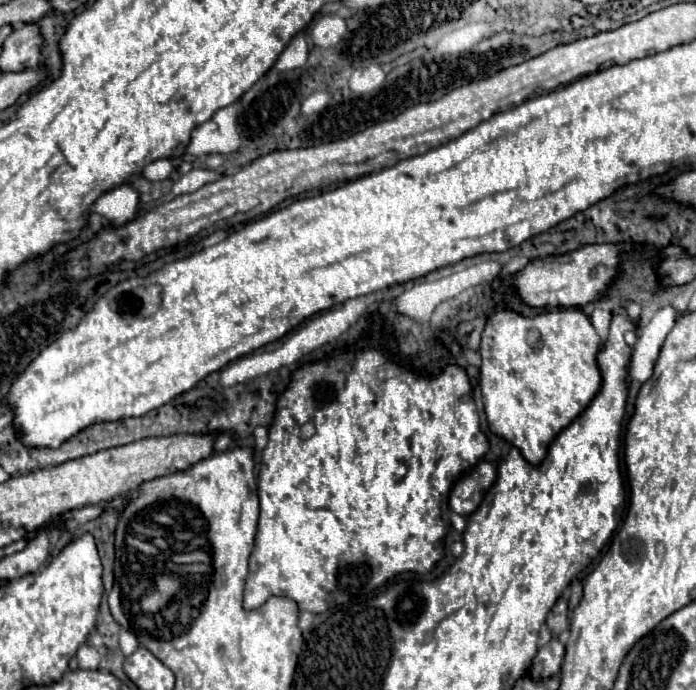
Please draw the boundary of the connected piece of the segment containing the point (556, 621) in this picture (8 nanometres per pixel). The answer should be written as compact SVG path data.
M559 598L555 608L549 612L547 628L551 630L553 636L559 636L561 632L565 632L569 628L569 608L567 608L567 602L563 598Z

